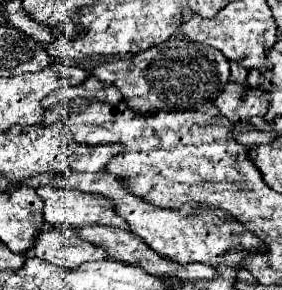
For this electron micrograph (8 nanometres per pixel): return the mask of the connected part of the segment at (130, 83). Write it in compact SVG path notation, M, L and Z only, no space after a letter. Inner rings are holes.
M171 37L167 43L161 43L159 47L151 47L151 51L143 51L143 55L135 55L135 59L111 59L99 67L95 67L93 75L105 83L115 85L127 103L135 107L137 111L153 111L153 109L163 109L163 111L203 111L217 115L219 109L213 107L213 99L217 95L217 89L229 81L229 61L223 57L219 51L189 41L185 37Z

